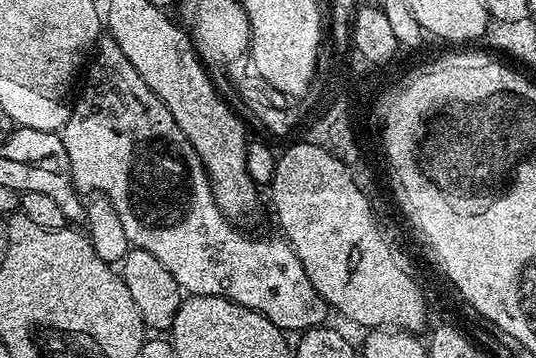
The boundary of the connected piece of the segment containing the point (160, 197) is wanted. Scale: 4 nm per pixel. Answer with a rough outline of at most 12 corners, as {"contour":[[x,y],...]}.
{"contour":[[111,36],[63,130],[72,183],[189,295],[329,321],[287,240],[220,211]]}

